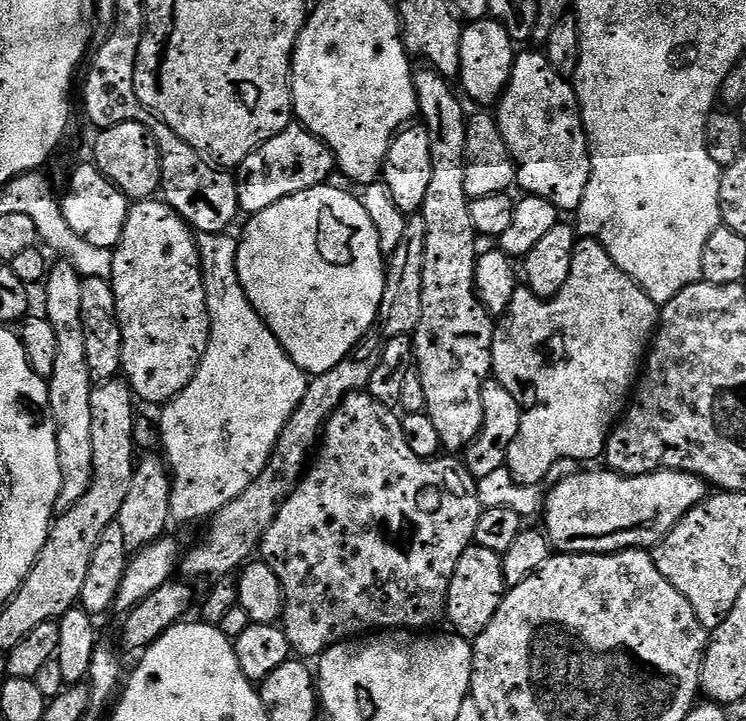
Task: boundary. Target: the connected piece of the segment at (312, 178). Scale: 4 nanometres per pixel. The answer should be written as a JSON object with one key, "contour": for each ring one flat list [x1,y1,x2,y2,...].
{"contour":[[293,122,282,134,262,142,262,146,258,146,258,150,251,152,235,169,241,213,261,212,274,206,274,202,282,202,282,198,290,198,290,194,302,194,302,190,329,183,333,179,332,172,334,176,336,171,336,159,330,146,310,134,303,124]]}

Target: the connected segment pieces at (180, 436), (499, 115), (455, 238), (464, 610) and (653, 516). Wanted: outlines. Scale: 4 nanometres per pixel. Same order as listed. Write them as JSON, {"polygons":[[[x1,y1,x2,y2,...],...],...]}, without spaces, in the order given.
{"polygons":[[[219,232,218,234,203,233,199,237,200,255,204,266,204,285,206,286,206,306,208,307,208,317,210,318,210,338,208,339,208,349,194,378,186,386,186,390,182,390,167,404,159,409,160,420,158,419,158,440,164,444,163,459,166,461,170,469,172,477,172,520,188,524,191,520,207,521,218,510,222,510,222,506,226,506,230,502,234,502,234,498,238,498,246,490,246,486,250,486,250,482,254,482,254,478,258,478,258,474,262,474,264,467,268,465,268,459,272,457,272,452,276,449,278,438,282,434,282,430,286,426,286,422,290,422,290,418,294,414,294,410,298,410,298,406,302,402,302,398,308,389,308,381,310,379,308,373,295,364,294,361,286,354,286,350,278,342,278,338,274,338,274,334,266,326,266,322,254,310,254,306,250,306,250,302,246,298,246,290,242,290,240,279,238,278,238,240,232,234]],[[521,51,517,55,510,82,500,97,494,115,502,130,502,138,516,164,516,184,524,187,529,196,546,198,561,213,572,214,580,207,586,188,592,181,592,155,588,149,588,131,584,129,584,119,580,113,580,103,576,89,554,66,550,66,547,55,540,52]],[[417,67,412,81,416,91,418,116,430,138,430,162,432,163,430,187,426,189,426,202,422,209,426,222,426,266,422,274,422,318,414,333,415,367,422,378,422,386,426,389,426,411,430,422,434,422,434,426,438,429,444,448,452,451,449,453,460,454,482,430,484,422,482,386,492,376,494,317,486,311,482,302,476,297,478,233,474,230,474,222,470,222,472,201,466,194,464,159,466,158,468,116,466,111,464,112,465,101,442,73,434,68]],[[472,543,462,550,462,558,458,558,458,566,454,566,454,578,450,578,450,586,444,603,444,616,452,623,451,631,457,636,472,642,490,626,490,618,498,614,498,606,502,606,502,598,506,591,502,574,501,553,486,550,486,546]],[[577,470,574,475,559,481,549,498,547,495,542,508,542,528,557,553,610,554,631,548,651,549,710,492,704,477,689,472,623,476,611,470,603,471]]]}

